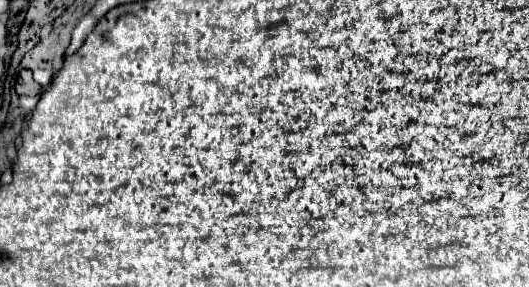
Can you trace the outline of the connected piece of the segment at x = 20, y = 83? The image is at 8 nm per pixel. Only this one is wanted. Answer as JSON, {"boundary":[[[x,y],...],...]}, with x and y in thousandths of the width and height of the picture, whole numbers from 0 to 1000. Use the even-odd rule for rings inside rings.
{"boundary":[[[38,244],[34,272],[30,272],[30,321],[42,334],[72,334],[79,321],[76,293],[68,293],[60,279],[60,251],[57,244]]]}

